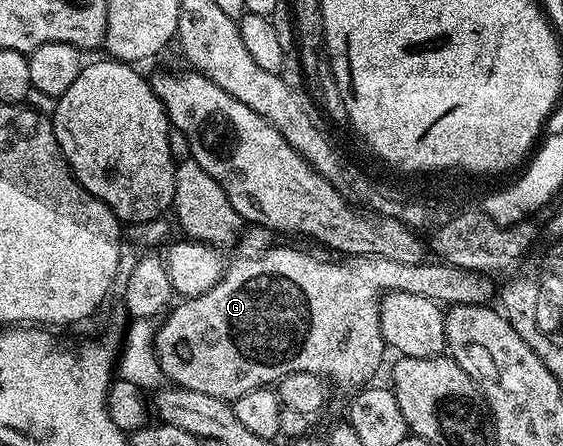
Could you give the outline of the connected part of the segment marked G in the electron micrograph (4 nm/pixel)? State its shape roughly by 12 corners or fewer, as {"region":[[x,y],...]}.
{"region":[[325,261],[225,266],[161,318],[179,389],[233,402],[284,375],[369,386],[383,294],[485,305],[489,276]]}

